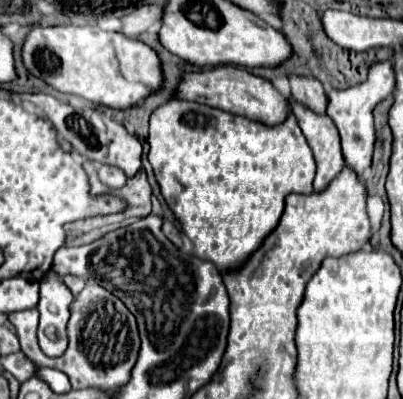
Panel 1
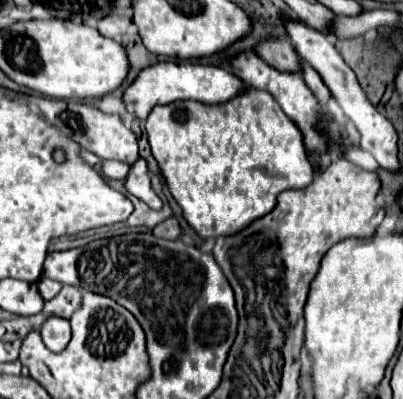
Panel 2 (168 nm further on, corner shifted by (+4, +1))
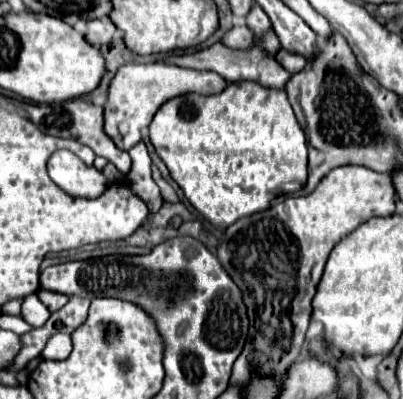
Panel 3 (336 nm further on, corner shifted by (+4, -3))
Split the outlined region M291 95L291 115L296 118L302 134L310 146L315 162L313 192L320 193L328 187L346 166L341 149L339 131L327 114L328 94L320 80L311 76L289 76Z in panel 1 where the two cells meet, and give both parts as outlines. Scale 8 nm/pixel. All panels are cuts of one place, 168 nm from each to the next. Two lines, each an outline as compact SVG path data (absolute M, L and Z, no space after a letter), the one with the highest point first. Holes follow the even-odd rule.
M289 76L289 81L291 100L315 111L318 115L327 114L328 94L320 80L311 76Z
M291 100L291 115L296 118L298 126L300 127L302 134L304 134L306 142L308 142L308 146L310 146L310 150L313 153L316 167L313 192L320 193L323 189L328 187L328 184L330 184L346 166L342 154L339 131L336 129L328 114L318 115L315 111L304 107L304 105L300 103L296 103L294 100Z

